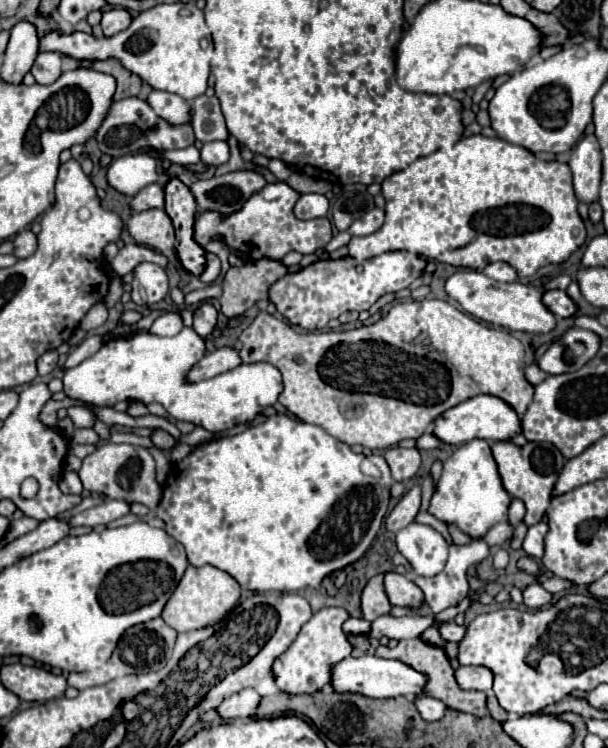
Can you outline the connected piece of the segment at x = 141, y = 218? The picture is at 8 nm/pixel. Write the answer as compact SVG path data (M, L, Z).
M152 208L132 214L126 226L130 236L138 244L144 244L158 252L166 252L174 248L174 226L164 210Z

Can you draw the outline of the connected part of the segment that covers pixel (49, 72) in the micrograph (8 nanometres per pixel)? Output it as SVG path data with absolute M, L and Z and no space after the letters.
M40 52L34 66L32 76L38 84L52 84L62 74L62 56L58 52Z

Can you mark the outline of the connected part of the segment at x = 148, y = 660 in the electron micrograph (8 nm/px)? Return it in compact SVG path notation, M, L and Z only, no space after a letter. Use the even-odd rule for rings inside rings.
M154 618L150 622L144 622L144 624L136 624L132 628L128 628L112 658L108 660L108 670L102 672L102 674L86 674L86 672L80 672L80 674L70 674L68 676L68 684L78 688L78 690L84 690L86 686L96 686L96 684L104 684L112 678L118 678L118 676L126 676L126 674L142 674L142 672L148 672L148 670L154 670L154 668L162 668L168 658L172 656L172 648L174 648L174 642L176 642L176 630L170 628L162 618ZM88 676L94 676L94 678L88 678Z

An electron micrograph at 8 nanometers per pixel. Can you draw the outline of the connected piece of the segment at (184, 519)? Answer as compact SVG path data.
M276 414L270 416L264 424L252 426L244 430L242 434L236 436L226 436L220 440L210 440L200 446L196 446L184 460L172 466L172 474L168 474L166 484L164 484L164 496L156 508L156 516L166 522L166 532L176 538L180 544L184 544L188 562L192 566L204 566L212 564L224 572L228 572L232 578L238 580L238 584L246 590L256 590L256 592L298 592L302 588L314 588L318 586L324 576L328 576L334 570L340 570L358 558L364 556L368 546L372 544L376 532L382 526L382 520L388 510L388 498L390 498L390 486L394 483L390 476L390 468L386 460L378 454L364 455L356 454L350 450L348 444L332 438L326 430L314 424L298 422L288 418L286 414Z

